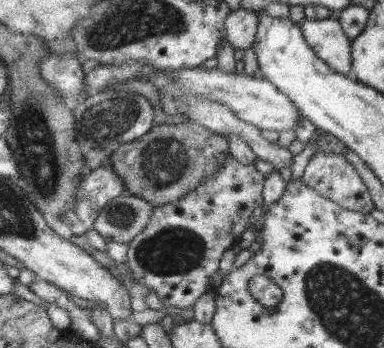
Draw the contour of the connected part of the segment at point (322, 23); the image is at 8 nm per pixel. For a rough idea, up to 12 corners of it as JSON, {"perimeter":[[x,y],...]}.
{"perimeter":[[303,18],[305,43],[335,73],[351,76],[350,39],[338,20]]}

